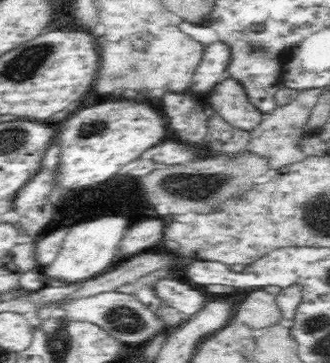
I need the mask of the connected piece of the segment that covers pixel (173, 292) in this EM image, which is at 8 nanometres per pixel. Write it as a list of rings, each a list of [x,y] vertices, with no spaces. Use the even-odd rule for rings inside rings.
[[[159,278],[153,286],[155,296],[159,296],[166,306],[175,308],[183,314],[197,314],[205,306],[205,296],[199,290],[175,280],[175,278]],[[167,298],[167,300],[165,300]]]

